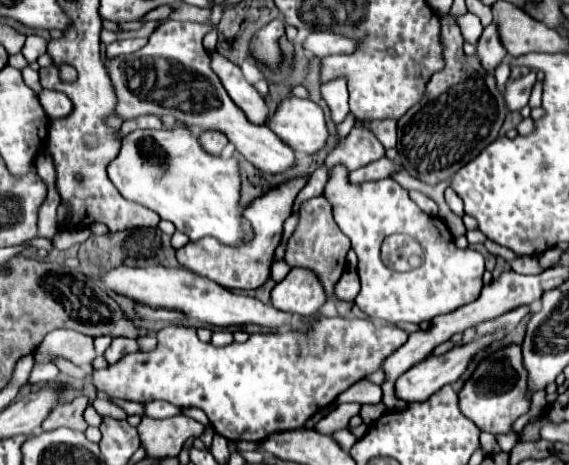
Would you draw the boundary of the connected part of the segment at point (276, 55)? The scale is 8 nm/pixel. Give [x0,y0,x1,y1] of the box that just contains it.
[252,19,285,68]

